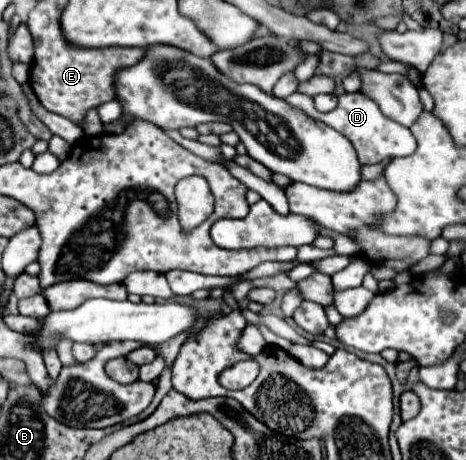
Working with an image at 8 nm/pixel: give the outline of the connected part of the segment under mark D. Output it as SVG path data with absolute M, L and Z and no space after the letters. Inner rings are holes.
M295 92L295 94L287 96L285 100L287 100L289 104L293 104L293 106L305 110L311 118L323 120L327 126L331 126L333 130L337 130L337 132L341 132L345 138L349 138L351 144L355 146L357 156L359 156L359 162L361 162L363 166L379 164L379 162L383 162L387 156L393 156L393 154L413 154L415 148L417 148L417 142L415 142L411 130L405 128L405 126L399 126L397 122L393 122L391 118L387 118L387 116L379 110L377 102L375 102L373 98L369 98L369 96L365 96L363 92L353 92L353 94L343 92L343 94L339 96L337 108L331 110L331 112L327 112L327 114L321 114L321 112L315 110L311 96L305 96L305 94Z

